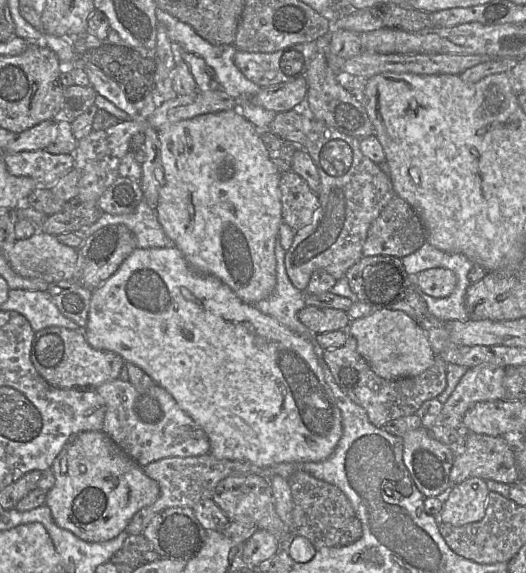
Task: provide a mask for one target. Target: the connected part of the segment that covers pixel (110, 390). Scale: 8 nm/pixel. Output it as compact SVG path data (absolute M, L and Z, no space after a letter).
M120 378L98 386L95 391L103 398L106 412L102 432L141 467L169 457L193 457L209 453L210 443L205 431L177 404L175 399L156 383L146 389L137 389Z

